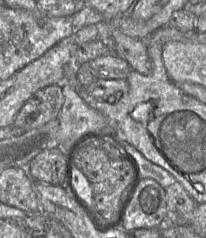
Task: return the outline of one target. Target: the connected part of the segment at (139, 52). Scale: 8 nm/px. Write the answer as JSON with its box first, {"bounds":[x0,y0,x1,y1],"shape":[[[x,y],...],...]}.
{"bounds":[112,29,153,75],"shape":[[[115,29],[112,32],[112,41],[116,47],[116,54],[129,63],[131,70],[143,75],[150,75],[153,72],[145,40],[129,37]]]}

